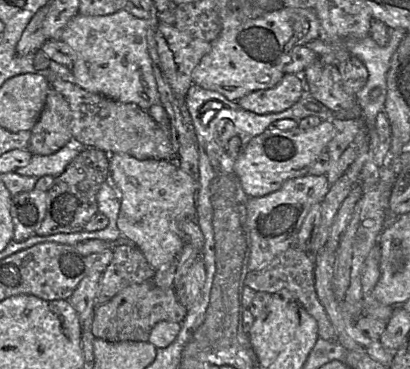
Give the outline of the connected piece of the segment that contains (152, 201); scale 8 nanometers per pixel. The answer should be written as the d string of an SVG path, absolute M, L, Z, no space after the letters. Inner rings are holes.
M125 153L109 157L110 182L122 193L117 227L121 236L138 247L153 269L171 263L184 246L177 223L183 218L196 219L197 182L174 160L139 160Z

